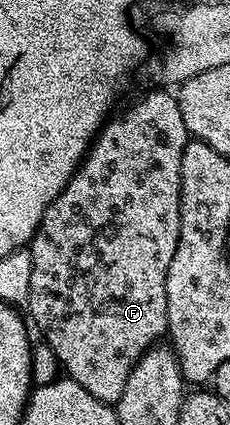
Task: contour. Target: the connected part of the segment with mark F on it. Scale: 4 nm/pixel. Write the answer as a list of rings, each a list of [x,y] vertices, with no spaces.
[[[147,92],[128,108],[121,108],[100,128],[99,135],[87,149],[83,163],[67,180],[63,192],[47,207],[39,229],[31,238],[29,251],[33,258],[33,274],[29,274],[29,294],[25,305],[26,311],[31,311],[30,323],[39,327],[39,332],[43,335],[40,336],[42,343],[53,350],[60,369],[85,390],[89,390],[93,398],[108,402],[121,398],[121,390],[125,390],[125,382],[129,382],[133,366],[137,366],[137,362],[149,348],[155,347],[164,339],[167,330],[167,271],[169,262],[173,262],[173,254],[177,254],[177,242],[181,234],[181,158],[189,139],[182,120],[181,106],[172,93],[170,96],[167,92]]]

